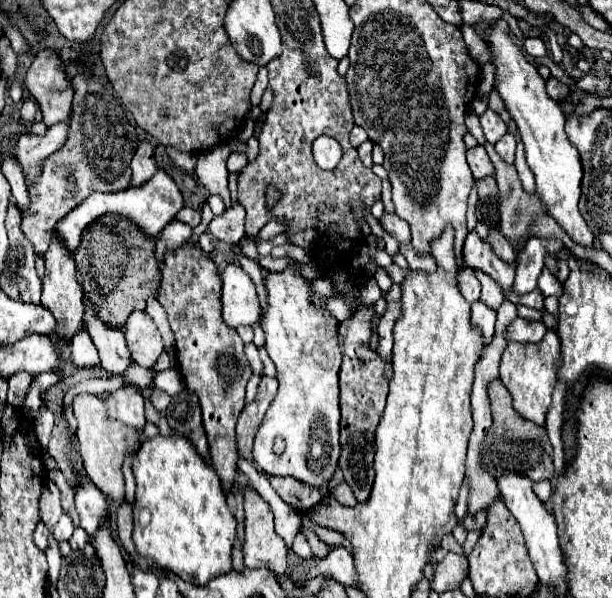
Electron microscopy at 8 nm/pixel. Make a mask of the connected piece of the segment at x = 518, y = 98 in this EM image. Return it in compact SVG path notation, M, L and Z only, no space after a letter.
M498 19L490 31L488 45L494 55L496 65L496 89L502 95L506 109L520 129L520 137L526 147L526 159L530 169L536 175L536 191L542 203L548 207L550 215L564 227L564 231L582 245L592 245L594 235L586 227L580 211L580 181L582 181L582 163L578 149L570 143L564 131L566 117L556 101L552 101L546 93L546 81L538 75L536 67L526 59L524 51L512 43L508 37L506 21Z

